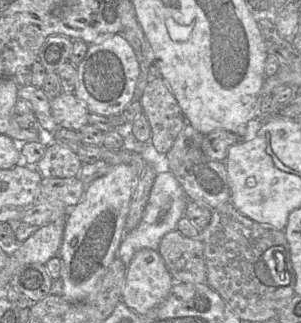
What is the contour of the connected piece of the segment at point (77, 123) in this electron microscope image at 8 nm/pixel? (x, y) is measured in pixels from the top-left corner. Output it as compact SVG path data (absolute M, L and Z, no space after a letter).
M61 92L51 100L51 113L59 127L79 131L88 124L90 112L75 93Z

